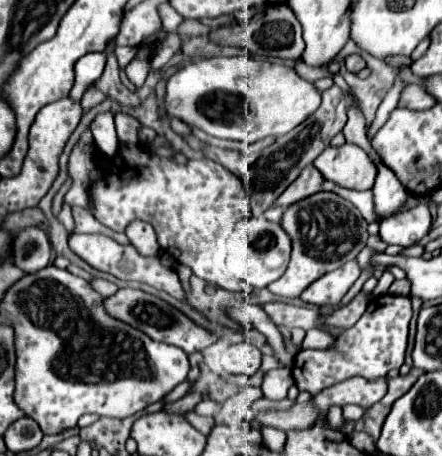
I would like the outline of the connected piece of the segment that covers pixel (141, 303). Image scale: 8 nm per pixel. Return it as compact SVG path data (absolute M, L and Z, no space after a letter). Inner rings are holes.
M121 288L113 296L103 298L103 306L105 306L109 316L113 316L113 318L117 318L117 320L121 320L121 322L145 332L149 338L153 338L157 342L173 344L173 346L185 350L187 354L203 350L209 344L213 344L213 334L209 334L207 330L203 330L197 324L193 324L185 314L181 314L179 310L169 306L167 302L163 302L157 296L151 296L151 294L143 292L143 290Z

